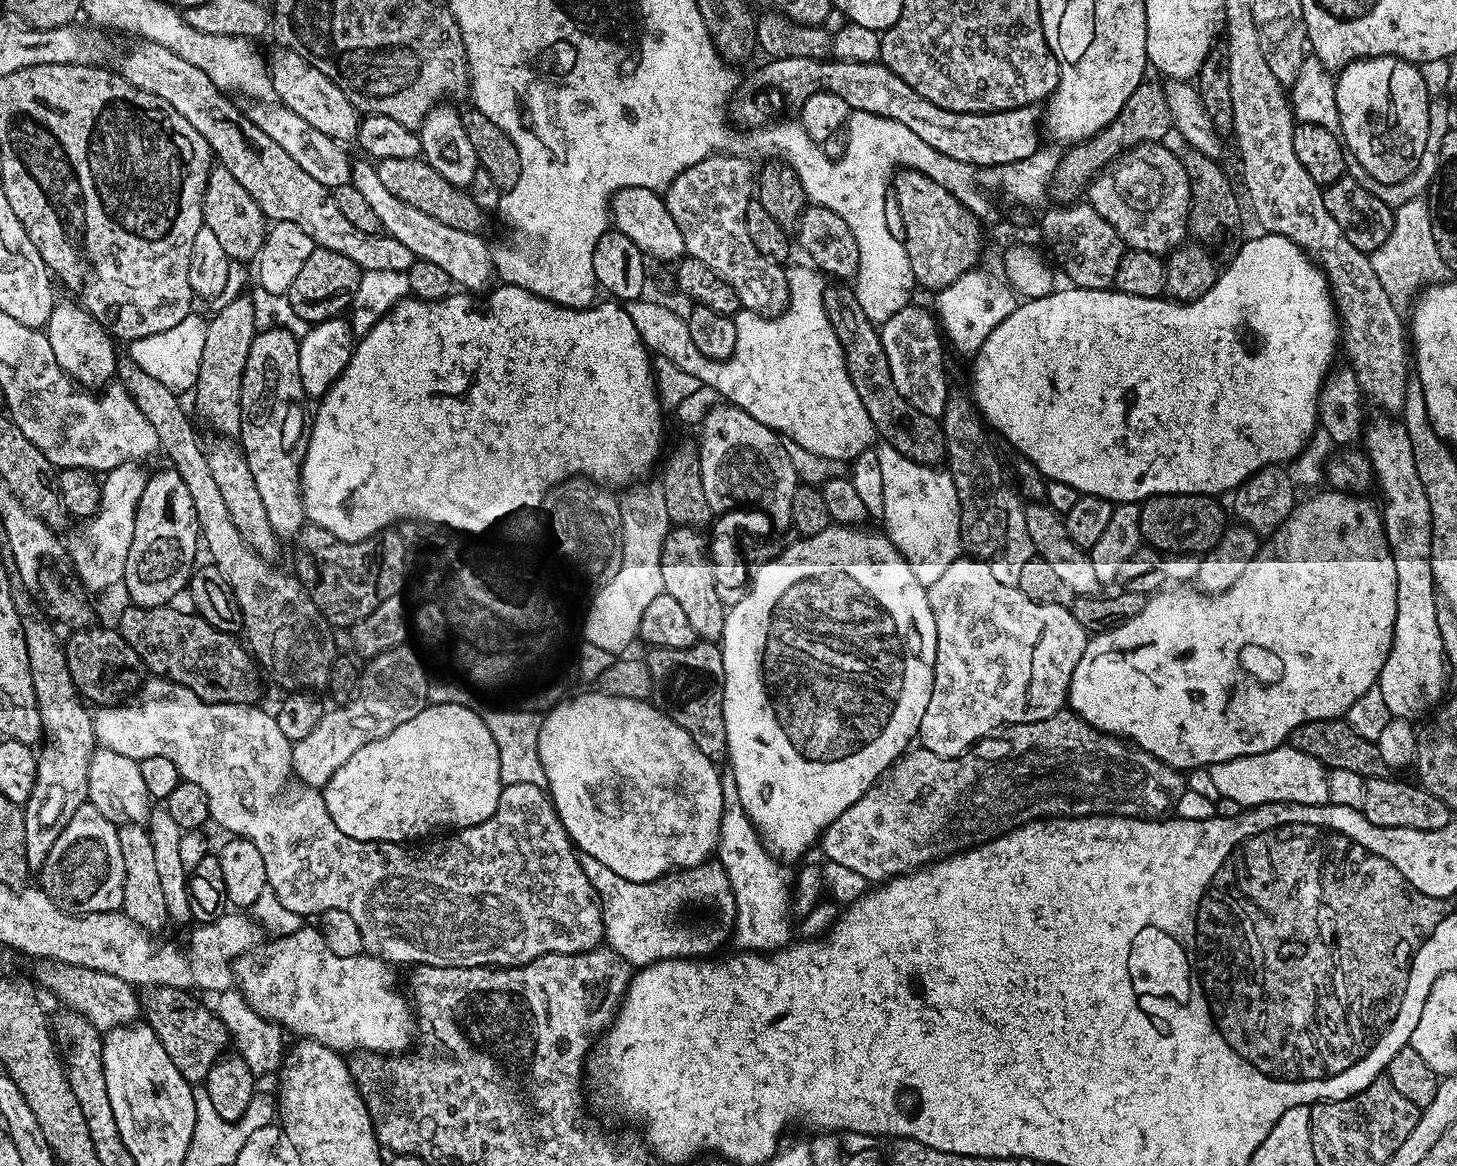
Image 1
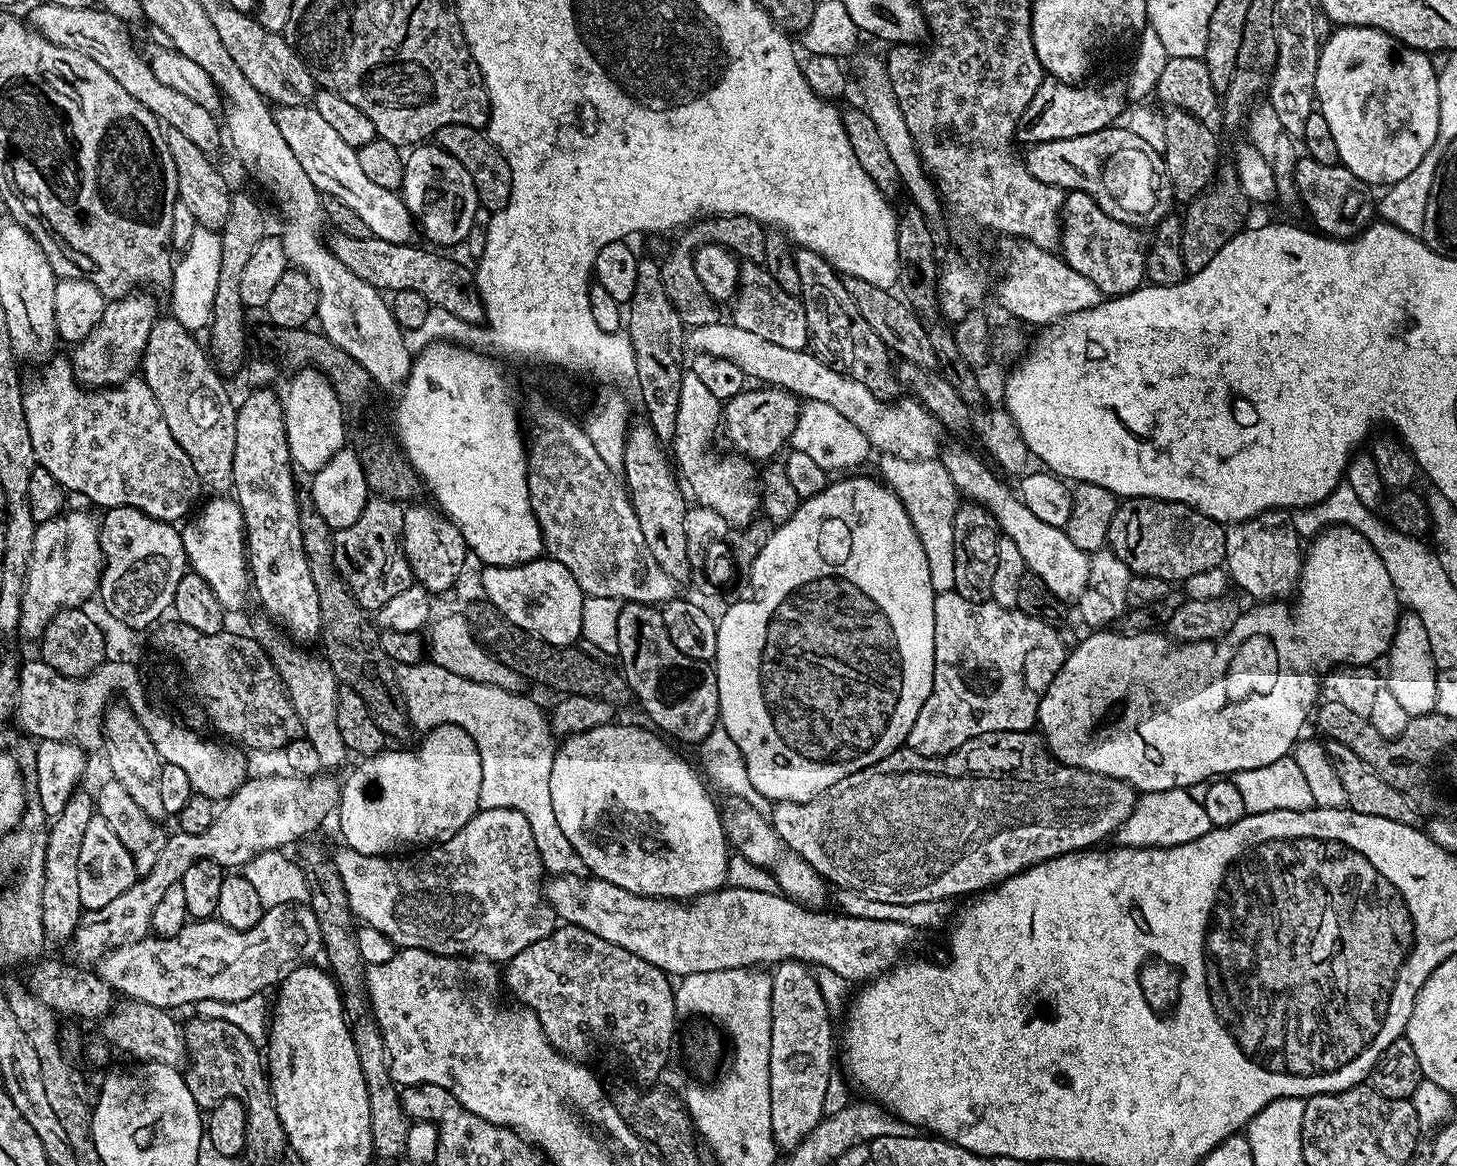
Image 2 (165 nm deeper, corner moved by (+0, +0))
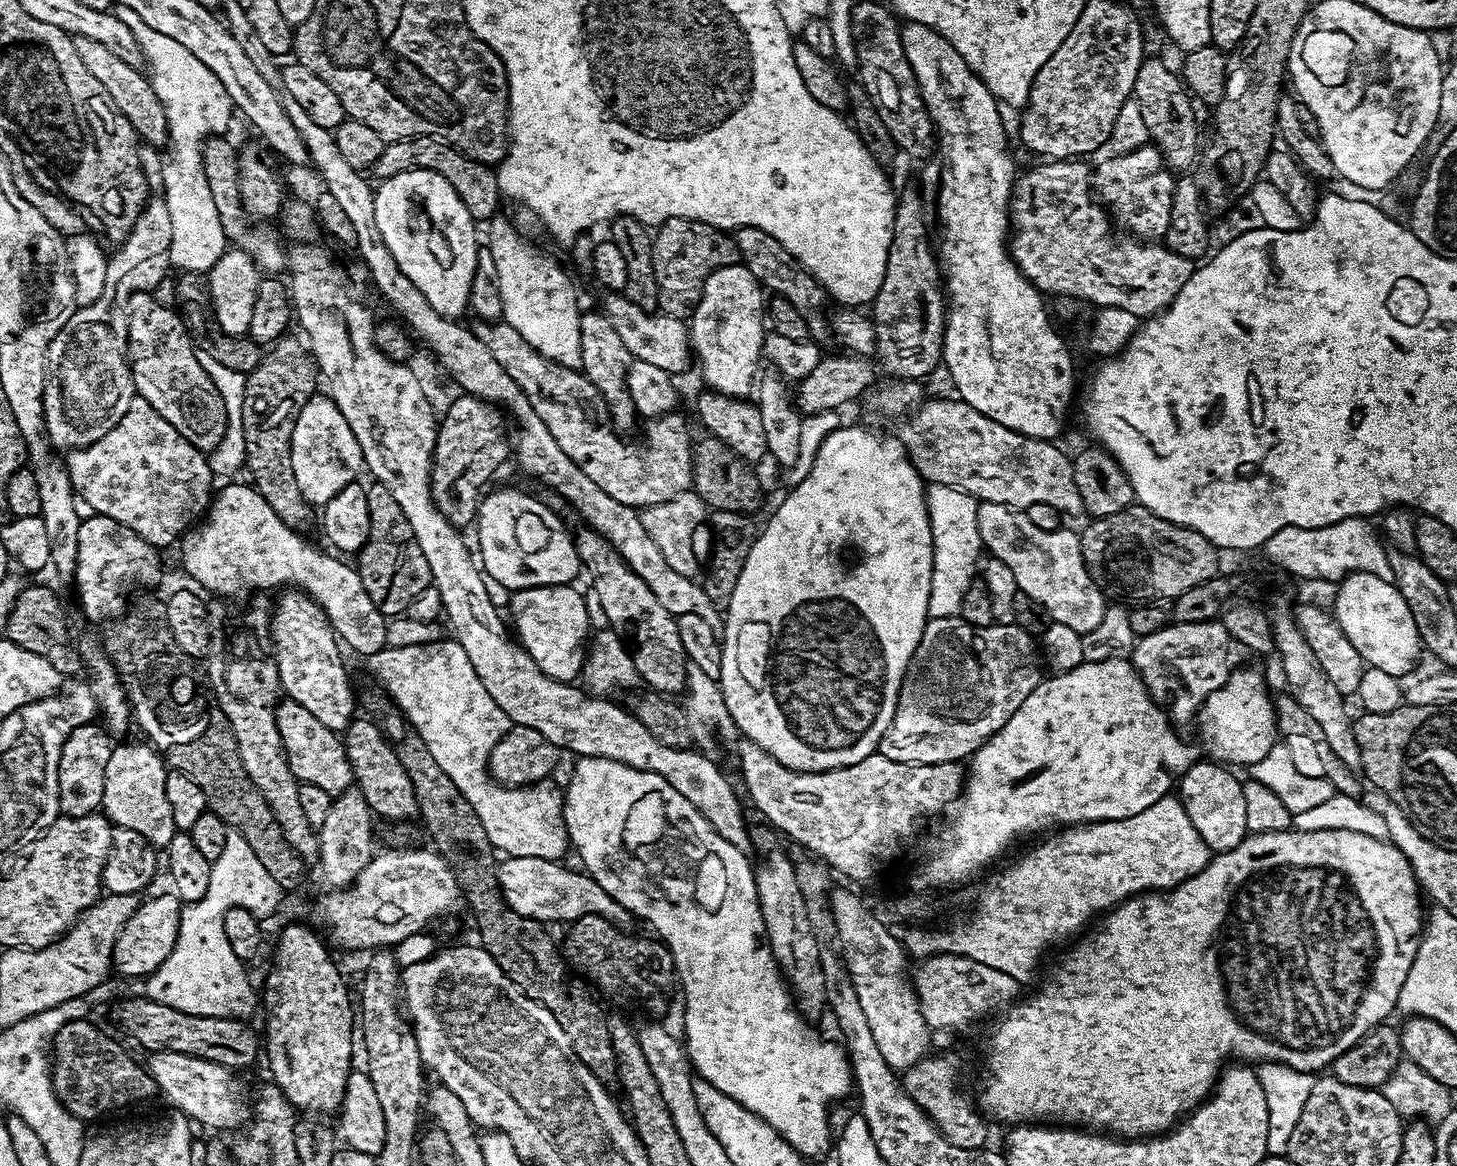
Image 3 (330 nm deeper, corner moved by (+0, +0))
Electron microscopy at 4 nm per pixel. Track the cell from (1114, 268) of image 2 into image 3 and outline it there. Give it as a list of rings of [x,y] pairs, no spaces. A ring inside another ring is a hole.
[[[1144,142],[1133,152],[1124,152],[1113,160],[1104,160],[1094,168],[1094,192],[1099,203],[1120,224],[1125,233],[1141,242],[1163,241],[1170,226],[1170,206],[1174,202],[1177,177],[1155,144]],[[1100,195],[1100,196],[1099,196]],[[1120,223],[1120,224],[1119,224]]]

